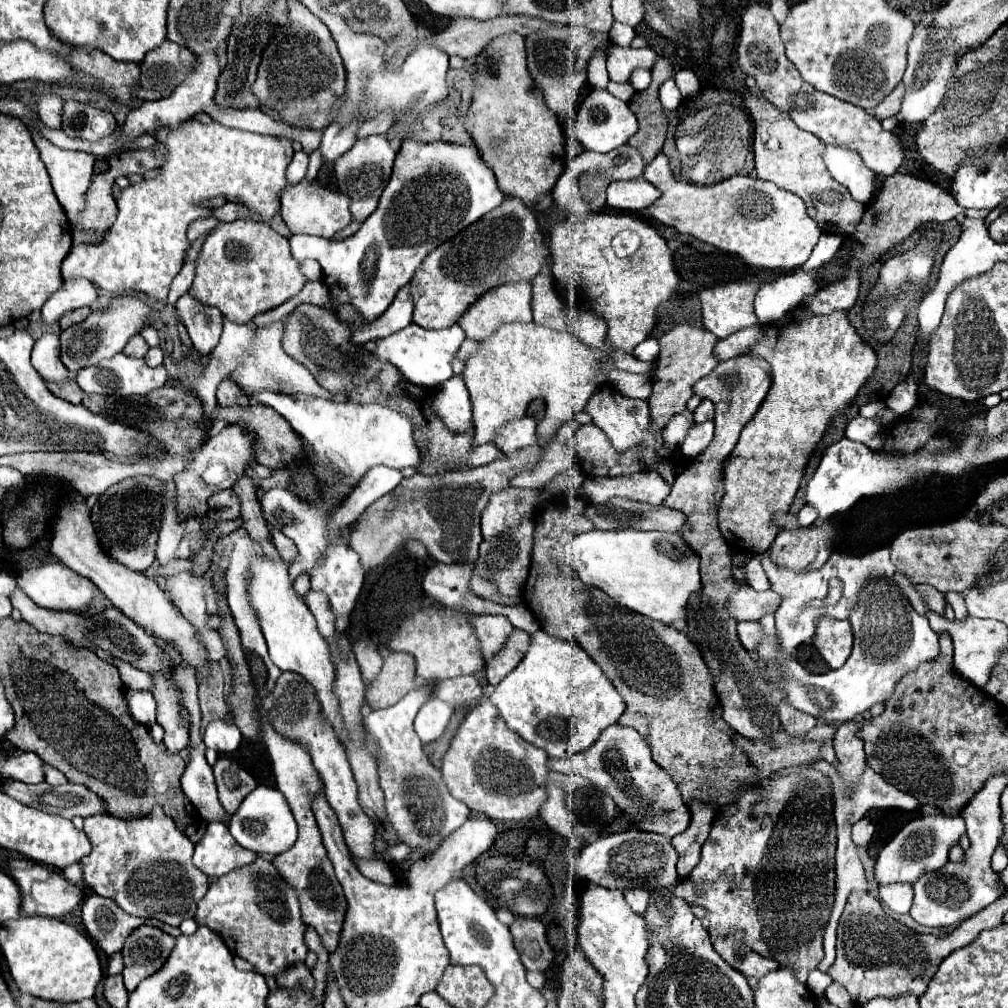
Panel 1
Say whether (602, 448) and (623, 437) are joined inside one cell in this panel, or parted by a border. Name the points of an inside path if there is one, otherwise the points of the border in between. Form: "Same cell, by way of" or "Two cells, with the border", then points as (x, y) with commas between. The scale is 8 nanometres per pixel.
Two cells, with the border (592, 422), (610, 438), (616, 451), (622, 452), (637, 445), (645, 446), (642, 461), (646, 467)

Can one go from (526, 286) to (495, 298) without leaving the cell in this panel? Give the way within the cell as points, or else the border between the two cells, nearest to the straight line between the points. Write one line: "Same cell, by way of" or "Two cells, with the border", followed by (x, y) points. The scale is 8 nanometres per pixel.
Same cell, by way of (514, 304)

